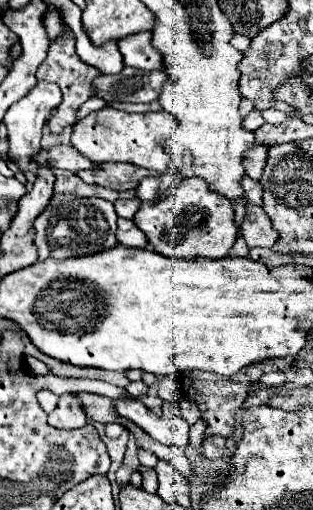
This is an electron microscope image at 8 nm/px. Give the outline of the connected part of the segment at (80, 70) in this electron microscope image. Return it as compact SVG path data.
M68 29L64 35L60 35L54 45L50 45L48 57L46 57L44 63L38 67L36 79L38 79L38 81L52 81L52 83L56 83L56 85L62 89L62 93L64 93L64 101L60 103L56 115L54 115L54 117L50 119L50 123L48 123L54 133L60 133L64 127L70 127L70 125L76 123L76 111L78 111L78 107L80 107L86 99L90 99L90 97L94 95L92 79L98 77L98 75L100 75L98 69L86 65L86 63L76 55L74 35L72 35L70 29Z

